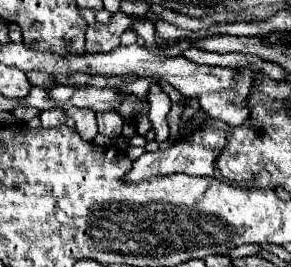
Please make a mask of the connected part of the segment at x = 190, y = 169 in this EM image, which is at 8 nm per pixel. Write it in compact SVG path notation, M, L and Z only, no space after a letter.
M205 127L205 129L193 133L191 137L187 137L185 141L181 141L177 145L171 145L167 149L159 149L155 153L143 153L139 159L133 161L131 171L123 179L135 183L135 181L143 181L149 177L173 175L173 173L185 173L191 177L211 177L213 169L215 169L217 153L221 153L223 147L225 147L225 133Z

